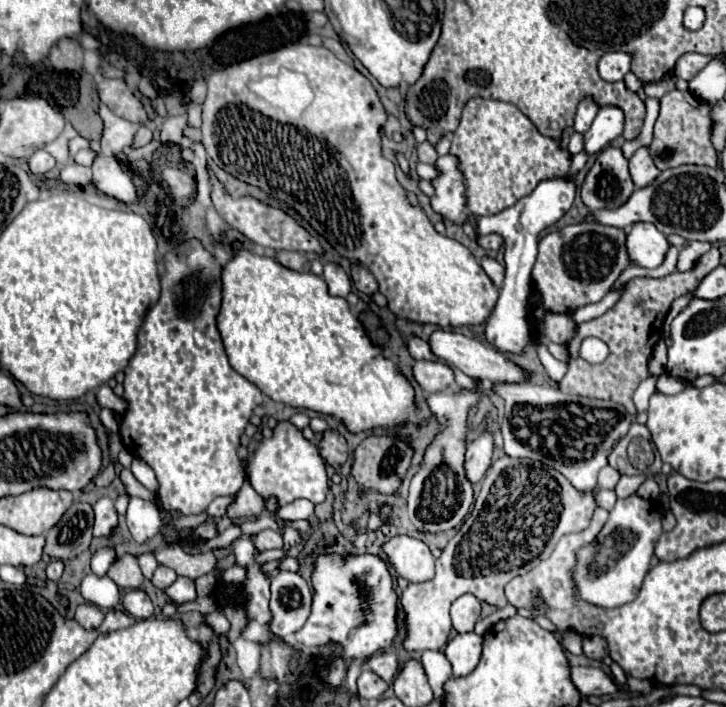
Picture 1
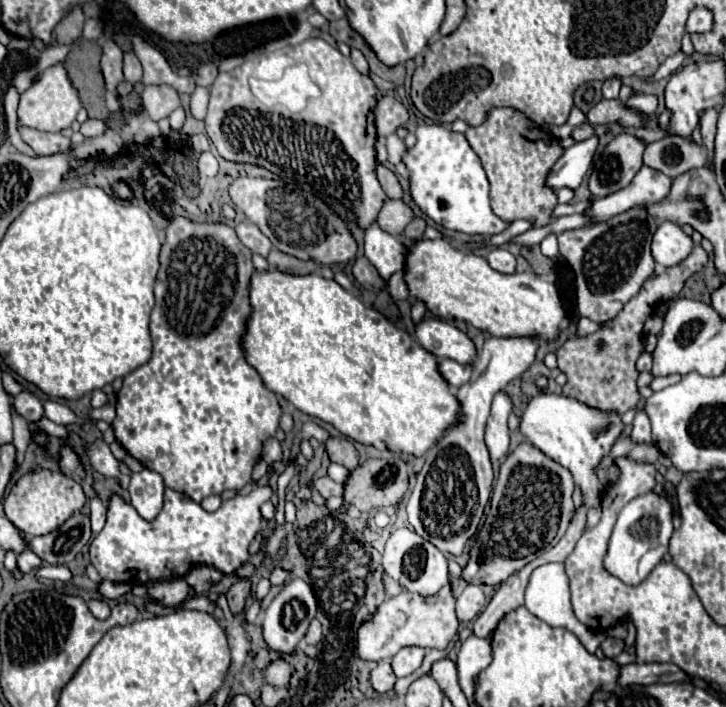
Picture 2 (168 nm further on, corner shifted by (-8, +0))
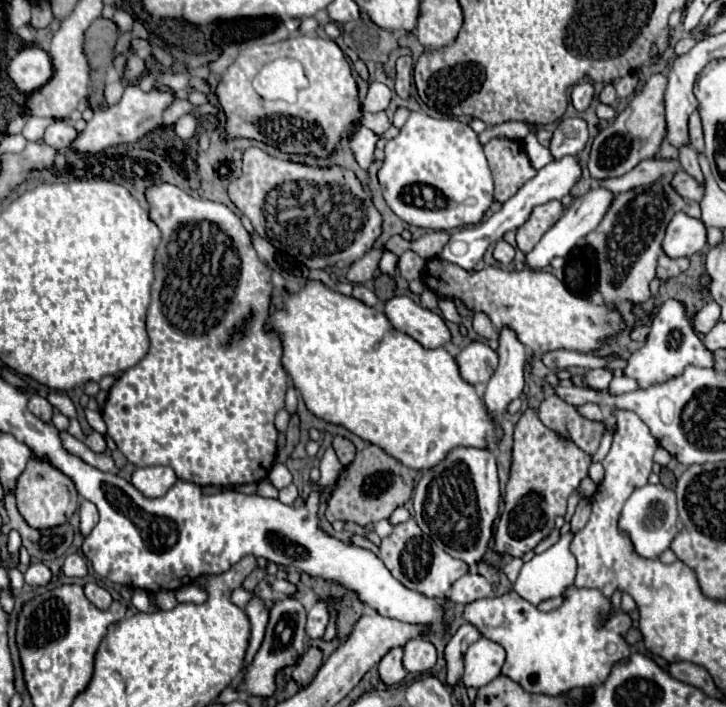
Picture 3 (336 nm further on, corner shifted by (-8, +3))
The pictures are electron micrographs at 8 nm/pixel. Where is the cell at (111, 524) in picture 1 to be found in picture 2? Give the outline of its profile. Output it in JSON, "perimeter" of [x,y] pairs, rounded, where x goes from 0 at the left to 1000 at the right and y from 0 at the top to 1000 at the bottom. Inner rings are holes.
{"perimeter":[[[127,704],[124,707],[124,741],[127,741],[127,752],[135,755],[138,747],[146,738],[146,716],[138,710],[138,704]]]}

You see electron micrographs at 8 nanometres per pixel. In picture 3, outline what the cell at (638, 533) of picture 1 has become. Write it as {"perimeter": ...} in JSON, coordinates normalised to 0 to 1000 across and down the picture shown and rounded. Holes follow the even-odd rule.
{"perimeter":[[[887,686],[876,692],[868,706],[862,709],[857,728],[854,728],[854,751],[865,757],[871,765],[873,779],[882,788],[909,788],[912,779],[917,779],[931,757],[931,737],[934,737],[934,723],[931,723],[931,700],[926,692],[917,692],[915,686]]]}

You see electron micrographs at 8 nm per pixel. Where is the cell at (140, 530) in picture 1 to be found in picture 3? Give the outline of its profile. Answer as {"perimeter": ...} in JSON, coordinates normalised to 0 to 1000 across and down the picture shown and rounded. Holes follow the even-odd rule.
{"perimeter":[[[190,661],[182,669],[179,683],[198,697],[198,703],[223,703],[245,680],[237,661]]]}

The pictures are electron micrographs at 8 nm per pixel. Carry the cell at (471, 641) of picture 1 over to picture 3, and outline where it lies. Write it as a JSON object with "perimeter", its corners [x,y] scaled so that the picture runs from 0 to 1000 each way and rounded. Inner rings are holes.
{"perimeter":[[[661,901],[639,924],[639,955],[636,955],[639,972],[661,975],[678,960],[683,960],[689,955],[694,929],[697,924],[686,909],[669,901]]]}

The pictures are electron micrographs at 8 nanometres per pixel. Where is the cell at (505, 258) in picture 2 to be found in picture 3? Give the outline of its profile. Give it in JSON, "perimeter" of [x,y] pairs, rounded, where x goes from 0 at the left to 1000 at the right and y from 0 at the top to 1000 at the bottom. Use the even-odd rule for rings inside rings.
{"perimeter":[[[686,341],[683,349],[680,349],[680,366],[689,372],[689,375],[702,375],[705,366],[708,366],[708,352],[697,344],[697,341]]]}

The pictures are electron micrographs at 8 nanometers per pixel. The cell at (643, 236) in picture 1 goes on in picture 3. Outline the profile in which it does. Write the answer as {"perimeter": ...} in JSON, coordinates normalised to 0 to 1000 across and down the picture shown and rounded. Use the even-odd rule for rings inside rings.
{"perimeter":[[[931,301],[917,321],[912,352],[920,364],[953,364],[972,349],[972,324],[961,310],[945,301]]]}

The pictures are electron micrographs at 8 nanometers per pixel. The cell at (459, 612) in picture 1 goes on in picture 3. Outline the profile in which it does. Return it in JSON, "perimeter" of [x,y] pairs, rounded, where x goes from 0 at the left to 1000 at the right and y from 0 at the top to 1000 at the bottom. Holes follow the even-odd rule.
{"perimeter":[[[642,810],[620,833],[620,847],[628,856],[645,856],[650,850],[678,844],[678,842],[680,842],[680,836],[678,836],[675,825],[658,810]]]}

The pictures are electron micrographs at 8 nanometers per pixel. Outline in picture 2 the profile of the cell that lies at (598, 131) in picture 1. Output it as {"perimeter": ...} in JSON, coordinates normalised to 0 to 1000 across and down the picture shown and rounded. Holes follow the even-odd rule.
{"perimeter":[[[815,192],[799,204],[780,209],[777,218],[758,238],[758,243],[752,249],[752,263],[763,272],[771,266],[793,269],[802,260],[802,252],[813,238],[821,207],[824,207],[824,195]]]}

